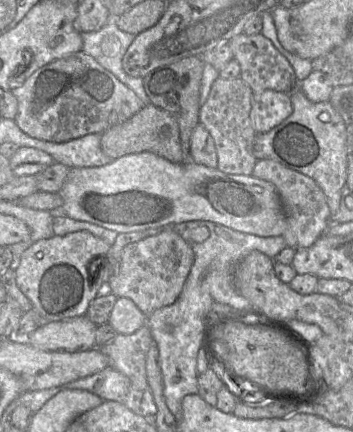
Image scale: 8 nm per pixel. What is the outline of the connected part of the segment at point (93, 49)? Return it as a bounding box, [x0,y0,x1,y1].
[82,19,149,105]

